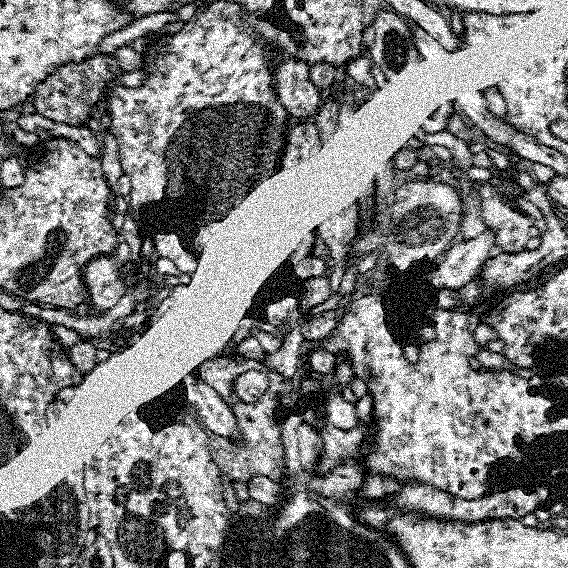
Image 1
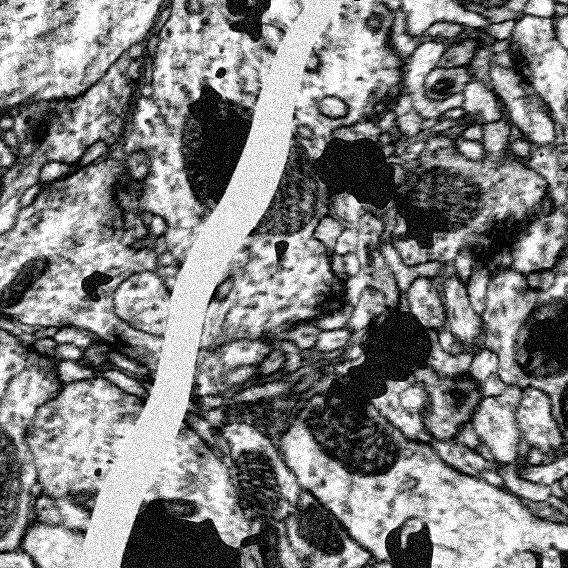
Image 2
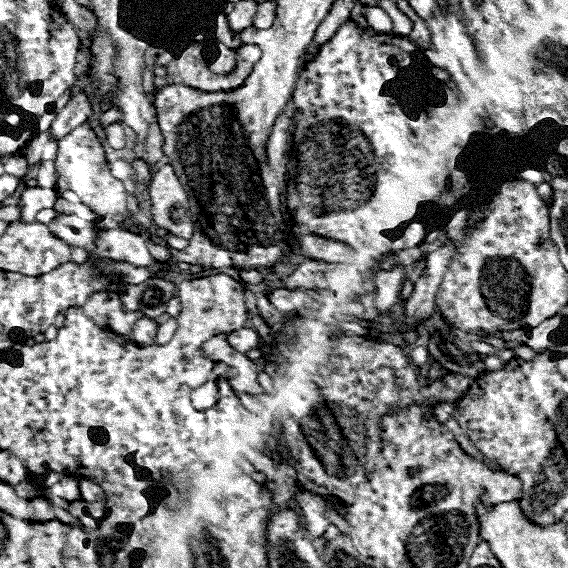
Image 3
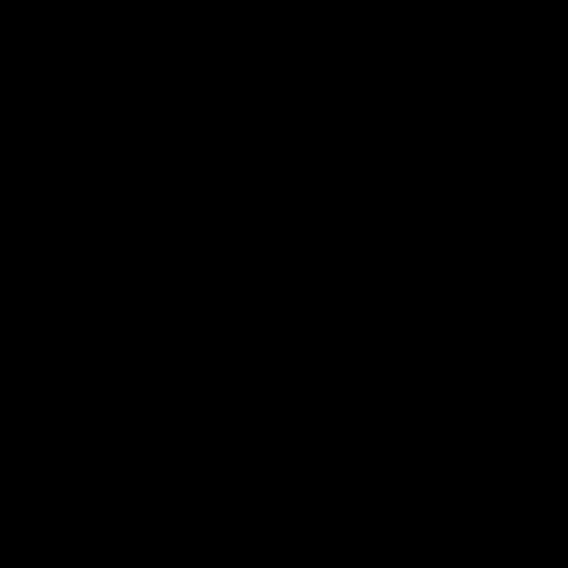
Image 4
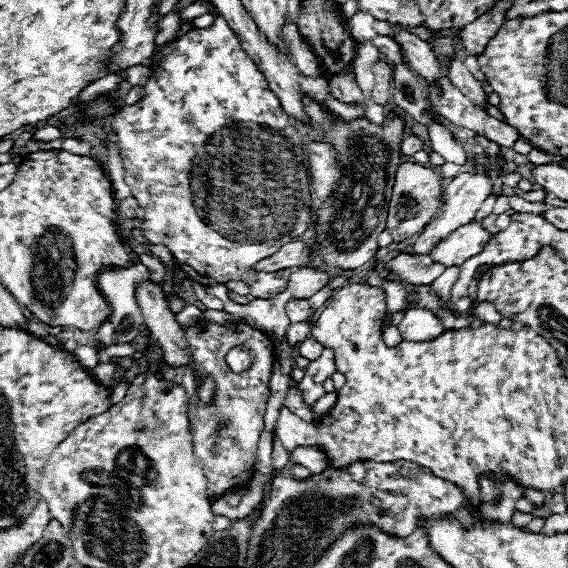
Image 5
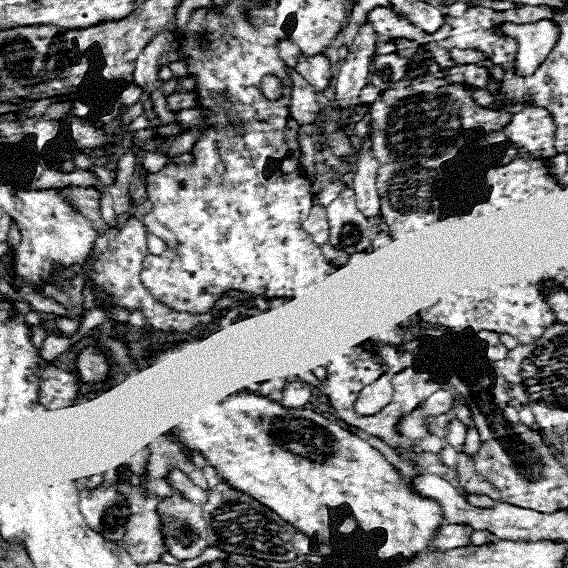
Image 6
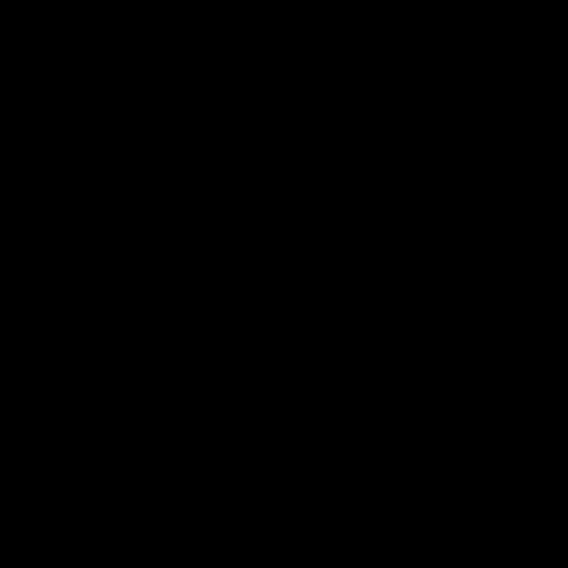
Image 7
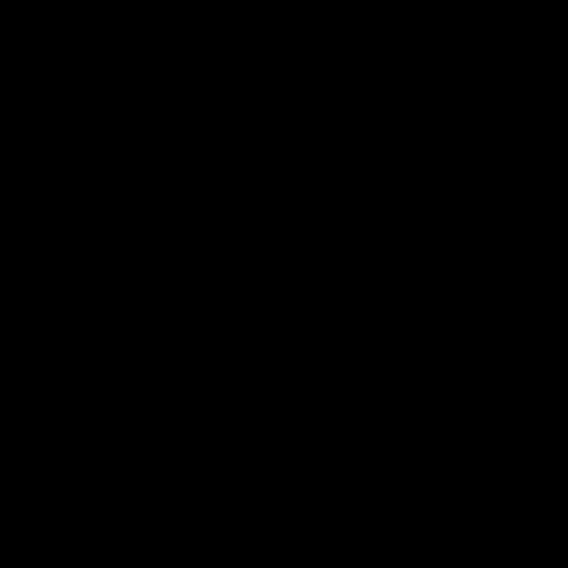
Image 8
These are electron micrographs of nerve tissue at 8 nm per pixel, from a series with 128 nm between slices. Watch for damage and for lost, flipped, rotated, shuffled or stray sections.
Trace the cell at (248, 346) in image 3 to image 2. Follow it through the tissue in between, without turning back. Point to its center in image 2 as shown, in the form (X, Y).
(331, 340)

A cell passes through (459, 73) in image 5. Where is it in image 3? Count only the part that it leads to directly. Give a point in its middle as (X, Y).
(75, 114)

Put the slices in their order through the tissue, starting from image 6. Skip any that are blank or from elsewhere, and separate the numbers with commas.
6, 2, 1, 5, 3

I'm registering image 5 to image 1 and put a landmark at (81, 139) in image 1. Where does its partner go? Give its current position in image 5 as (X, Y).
(85, 151)

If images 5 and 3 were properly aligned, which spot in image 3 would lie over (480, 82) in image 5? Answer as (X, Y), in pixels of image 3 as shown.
(87, 76)

